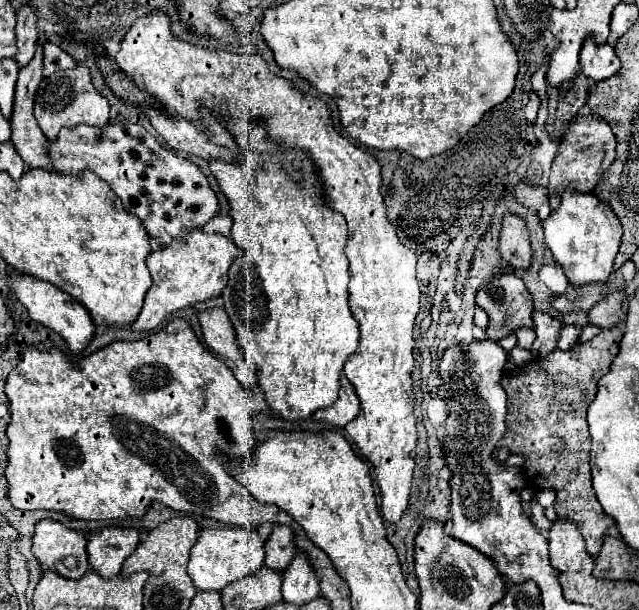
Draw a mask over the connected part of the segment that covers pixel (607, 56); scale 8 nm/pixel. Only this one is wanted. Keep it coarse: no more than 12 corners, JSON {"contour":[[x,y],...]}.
{"contour":[[587,40],[581,72],[595,82],[615,76],[621,62],[609,44]]}

